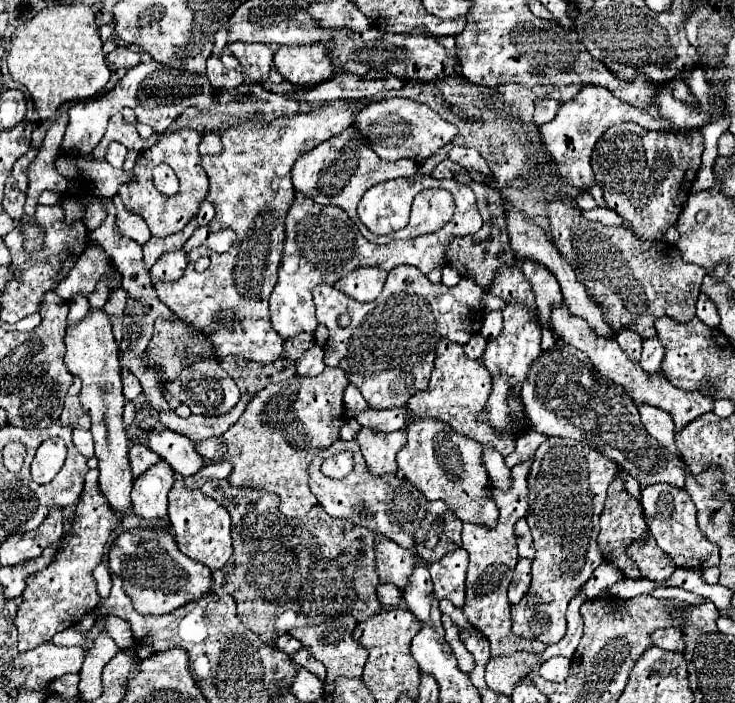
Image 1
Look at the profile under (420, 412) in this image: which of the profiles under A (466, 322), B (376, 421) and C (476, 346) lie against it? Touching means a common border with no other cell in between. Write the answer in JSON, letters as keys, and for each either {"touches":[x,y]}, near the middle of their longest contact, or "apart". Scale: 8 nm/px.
{"A":{"touches":[434,365]},"B":{"touches":[407,416]},"C":{"touches":[468,357]}}

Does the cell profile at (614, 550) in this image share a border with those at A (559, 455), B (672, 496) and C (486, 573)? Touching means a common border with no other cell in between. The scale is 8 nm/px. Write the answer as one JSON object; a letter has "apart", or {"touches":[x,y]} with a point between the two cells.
{"A":{"touches":[599,519]},"B":{"touches":[644,516]},"C":"apart"}

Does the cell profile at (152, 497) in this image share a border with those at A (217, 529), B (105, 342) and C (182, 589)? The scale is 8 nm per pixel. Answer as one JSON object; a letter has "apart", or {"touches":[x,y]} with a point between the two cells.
{"A":{"touches":[167,498]},"B":{"touches":[130,494]},"C":{"touches":[159,525]}}

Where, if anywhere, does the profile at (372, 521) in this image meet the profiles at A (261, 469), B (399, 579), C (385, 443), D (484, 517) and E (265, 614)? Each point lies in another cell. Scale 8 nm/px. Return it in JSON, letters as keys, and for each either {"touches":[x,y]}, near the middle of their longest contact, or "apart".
{"A":{"touches":[309,471]},"B":{"touches":[397,544]},"C":{"touches":[367,465]},"D":{"touches":[413,486]},"E":{"touches":[347,519]}}

